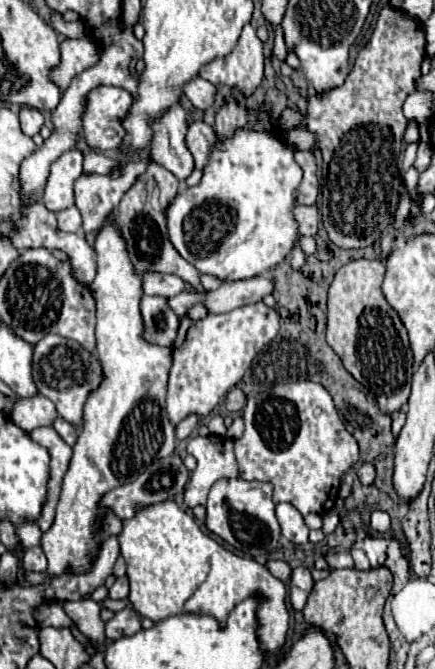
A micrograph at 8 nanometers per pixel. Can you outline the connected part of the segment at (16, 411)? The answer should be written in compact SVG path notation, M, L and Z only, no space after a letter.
M41 394L17 398L11 410L11 420L25 432L31 432L37 426L51 426L55 418L57 418L55 404Z

